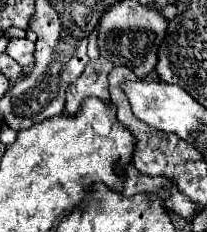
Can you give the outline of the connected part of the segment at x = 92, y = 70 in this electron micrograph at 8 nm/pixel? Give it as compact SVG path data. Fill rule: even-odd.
M109 60L89 62L85 72L79 76L79 80L75 84L71 84L71 88L67 88L65 114L75 114L85 96L97 96L107 102L109 100L107 76L111 70L113 70L113 64Z

